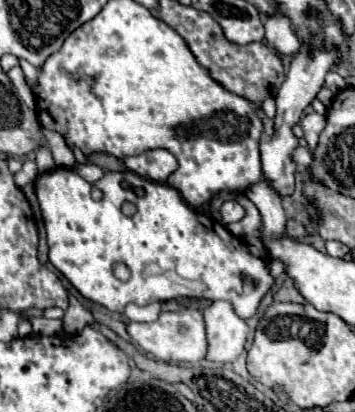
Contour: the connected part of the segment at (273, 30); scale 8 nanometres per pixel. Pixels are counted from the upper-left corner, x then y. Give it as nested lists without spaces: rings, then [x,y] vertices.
[[[264,16],[264,28],[266,28],[266,44],[274,48],[280,56],[282,54],[296,54],[300,48],[300,42],[296,40],[296,34],[292,30],[292,24],[284,16]]]

